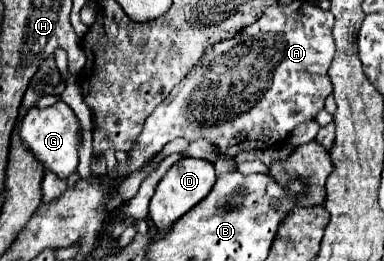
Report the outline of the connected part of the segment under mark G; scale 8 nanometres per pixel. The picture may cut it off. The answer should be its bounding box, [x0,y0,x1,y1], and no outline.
[21,102,81,178]

